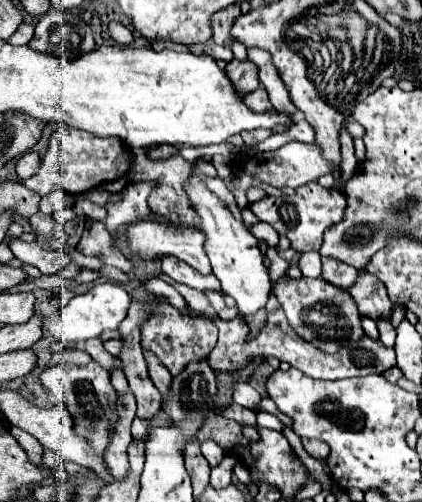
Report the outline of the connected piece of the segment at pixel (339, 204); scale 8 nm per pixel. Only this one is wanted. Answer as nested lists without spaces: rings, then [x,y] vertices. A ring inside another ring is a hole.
[[[308,182],[306,186],[296,188],[294,196],[282,196],[282,198],[266,196],[266,198],[250,204],[248,208],[262,222],[268,222],[278,234],[284,234],[292,242],[294,250],[308,252],[308,250],[318,250],[322,244],[324,230],[342,220],[344,208],[346,208],[346,198],[336,188],[322,188],[318,182]]]

